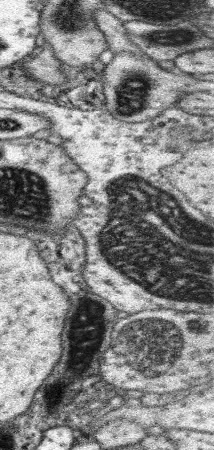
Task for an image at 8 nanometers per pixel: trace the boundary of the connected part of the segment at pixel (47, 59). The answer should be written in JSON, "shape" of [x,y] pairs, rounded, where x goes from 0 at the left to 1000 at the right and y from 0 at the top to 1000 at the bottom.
{"shape":[[[201,109],[154,129],[89,142],[154,180],[220,184],[220,189],[304,184],[290,144],[243,124],[243,113],[229,109]]]}

